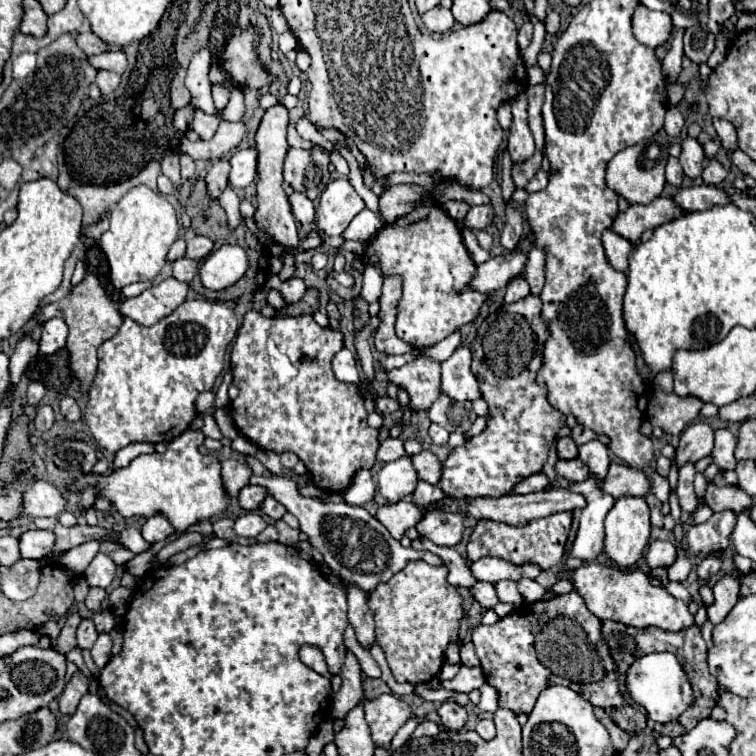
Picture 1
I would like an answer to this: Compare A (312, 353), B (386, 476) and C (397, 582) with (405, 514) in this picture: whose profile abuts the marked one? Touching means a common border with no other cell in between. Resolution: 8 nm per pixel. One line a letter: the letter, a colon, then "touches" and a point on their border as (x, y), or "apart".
A: apart
B: touches (396, 501)
C: apart

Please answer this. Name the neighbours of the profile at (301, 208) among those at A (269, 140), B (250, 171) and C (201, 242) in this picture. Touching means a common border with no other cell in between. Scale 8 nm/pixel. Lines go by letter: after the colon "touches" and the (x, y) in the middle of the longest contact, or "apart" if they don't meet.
A: touches (291, 211)
B: apart
C: apart

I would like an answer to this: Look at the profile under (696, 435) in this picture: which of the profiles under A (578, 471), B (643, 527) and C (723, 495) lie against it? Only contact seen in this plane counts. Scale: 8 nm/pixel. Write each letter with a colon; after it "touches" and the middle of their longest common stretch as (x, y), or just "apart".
A: apart
B: apart
C: apart

